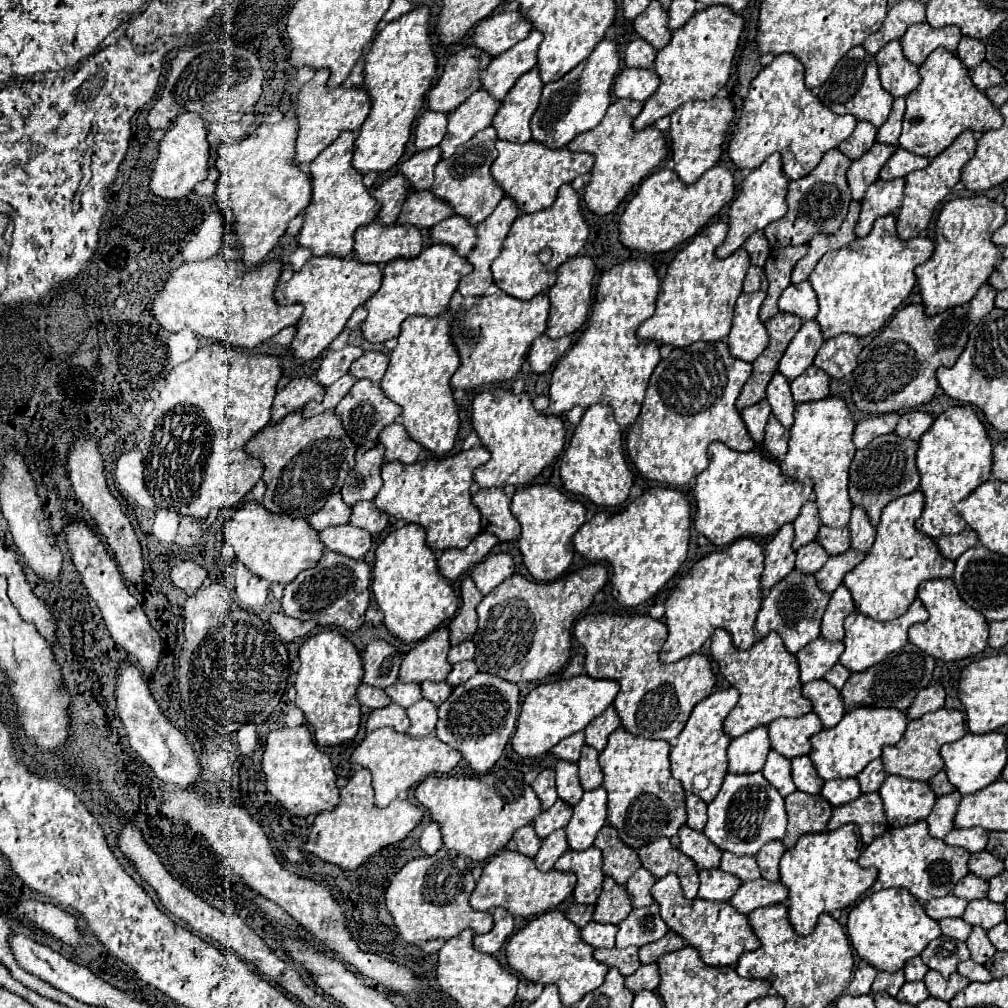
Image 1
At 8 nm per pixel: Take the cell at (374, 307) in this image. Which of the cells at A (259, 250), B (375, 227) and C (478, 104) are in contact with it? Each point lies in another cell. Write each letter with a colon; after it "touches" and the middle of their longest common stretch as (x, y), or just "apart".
A: apart
B: touches (404, 257)
C: apart

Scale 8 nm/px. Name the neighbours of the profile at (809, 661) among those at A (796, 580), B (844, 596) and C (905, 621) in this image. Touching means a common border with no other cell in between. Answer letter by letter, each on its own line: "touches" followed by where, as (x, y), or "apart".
A: touches (808, 644)
B: touches (831, 640)
C: touches (843, 650)

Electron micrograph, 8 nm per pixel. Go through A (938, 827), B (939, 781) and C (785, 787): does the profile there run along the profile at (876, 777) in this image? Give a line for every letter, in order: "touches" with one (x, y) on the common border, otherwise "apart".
A: apart
B: apart
C: apart

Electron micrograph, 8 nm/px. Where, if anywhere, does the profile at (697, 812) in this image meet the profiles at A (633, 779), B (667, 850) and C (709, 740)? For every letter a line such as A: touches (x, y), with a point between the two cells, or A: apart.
A: touches (685, 808)
B: apart
C: touches (698, 796)

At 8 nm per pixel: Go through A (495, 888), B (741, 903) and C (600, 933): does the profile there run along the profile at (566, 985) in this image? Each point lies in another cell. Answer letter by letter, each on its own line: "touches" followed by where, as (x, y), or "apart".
A: touches (542, 913)
B: apart
C: touches (585, 941)

